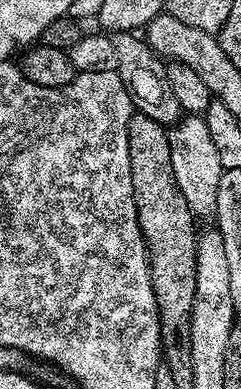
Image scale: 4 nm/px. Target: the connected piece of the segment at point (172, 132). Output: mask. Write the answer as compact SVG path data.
M184 114L179 122L168 130L167 136L175 184L177 189L181 189L181 197L185 197L192 215L214 216L217 205L217 185L221 185L224 169L221 165L221 157L217 153L217 145L213 145L213 137L209 137L206 118L203 115Z

